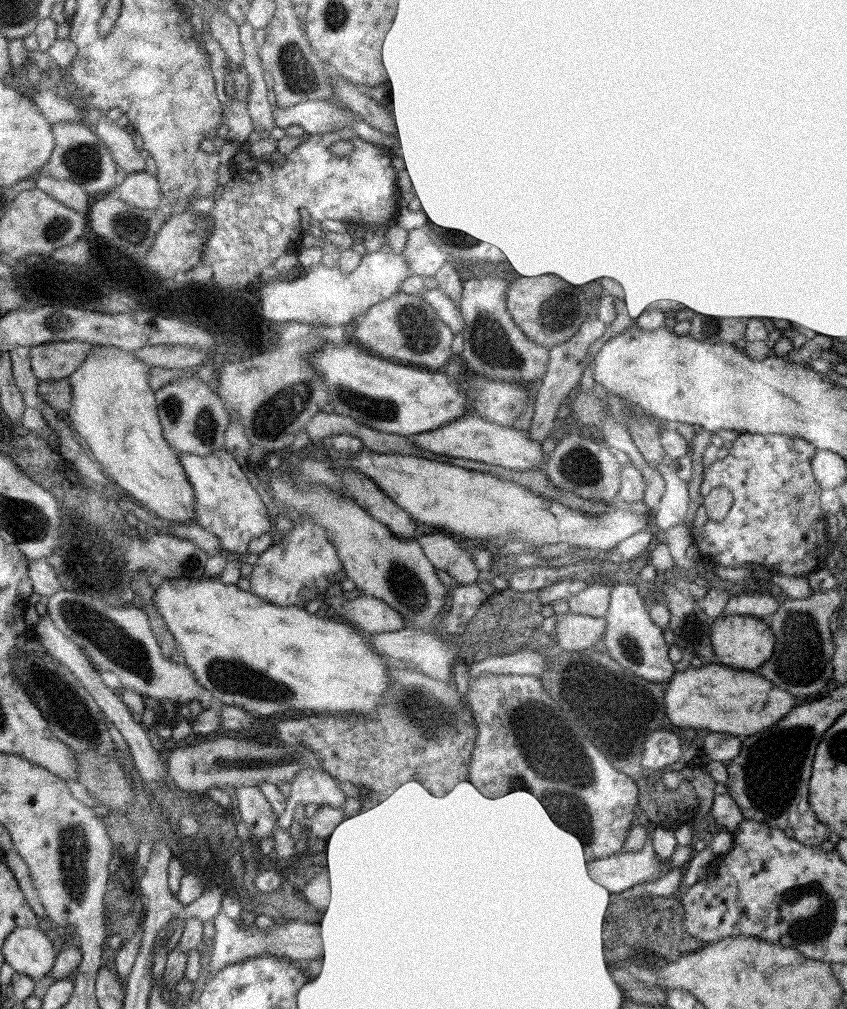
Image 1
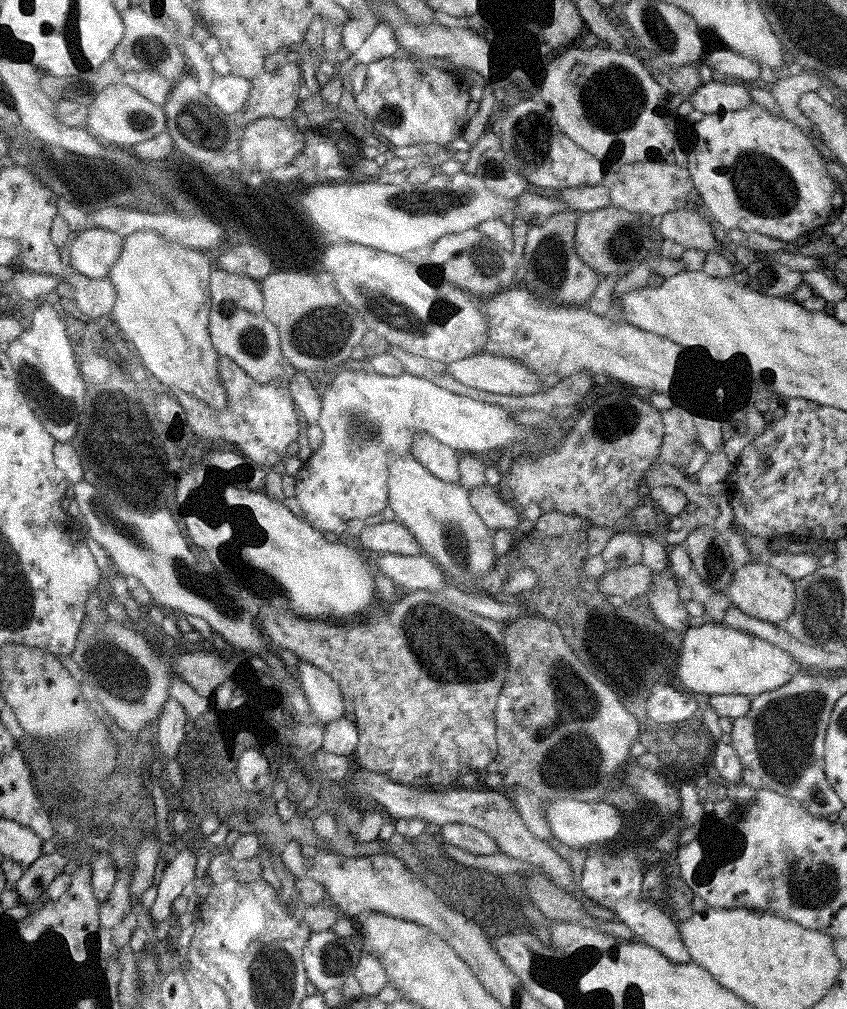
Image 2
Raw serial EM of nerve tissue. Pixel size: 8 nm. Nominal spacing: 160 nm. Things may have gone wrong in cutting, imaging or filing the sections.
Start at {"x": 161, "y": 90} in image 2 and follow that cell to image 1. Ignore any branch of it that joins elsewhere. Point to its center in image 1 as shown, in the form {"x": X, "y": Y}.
{"x": 67, "y": 192}

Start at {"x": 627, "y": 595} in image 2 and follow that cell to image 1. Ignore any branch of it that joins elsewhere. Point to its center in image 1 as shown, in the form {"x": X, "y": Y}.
{"x": 574, "y": 632}

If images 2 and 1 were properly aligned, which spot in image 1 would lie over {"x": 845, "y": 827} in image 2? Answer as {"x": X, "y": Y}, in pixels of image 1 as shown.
{"x": 840, "y": 859}

